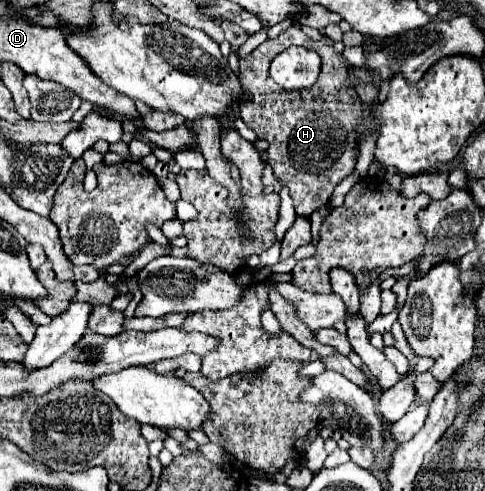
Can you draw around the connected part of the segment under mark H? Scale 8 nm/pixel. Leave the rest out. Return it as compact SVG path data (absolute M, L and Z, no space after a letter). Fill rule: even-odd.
M291 27L291 29L283 31L277 39L267 39L263 45L259 45L249 57L239 61L239 67L241 67L241 97L243 97L241 99L241 119L245 121L245 125L249 129L253 129L257 133L259 139L265 139L269 143L267 157L269 157L269 165L271 165L275 177L281 183L289 185L297 215L309 217L313 211L317 211L319 207L329 203L329 197L333 195L339 181L353 173L357 155L359 155L359 149L357 149L357 125L359 123L357 121L361 121L361 117L363 117L361 115L363 105L361 105L361 99L355 93L355 89L345 85L347 83L345 59L333 49L333 41L329 37L323 37L321 41L313 41L301 29ZM293 45L303 45L305 49L319 53L321 73L319 73L317 83L323 83L323 87L303 89L303 91L287 91L287 89L281 89L269 77L269 65L271 65L273 57Z

